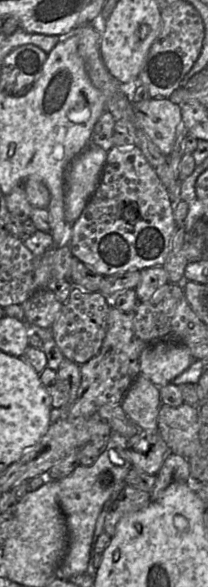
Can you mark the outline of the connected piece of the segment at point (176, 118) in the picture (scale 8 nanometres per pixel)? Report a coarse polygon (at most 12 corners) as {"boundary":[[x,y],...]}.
{"boundary":[[170,98],[133,102],[136,124],[166,157],[180,105]]}

